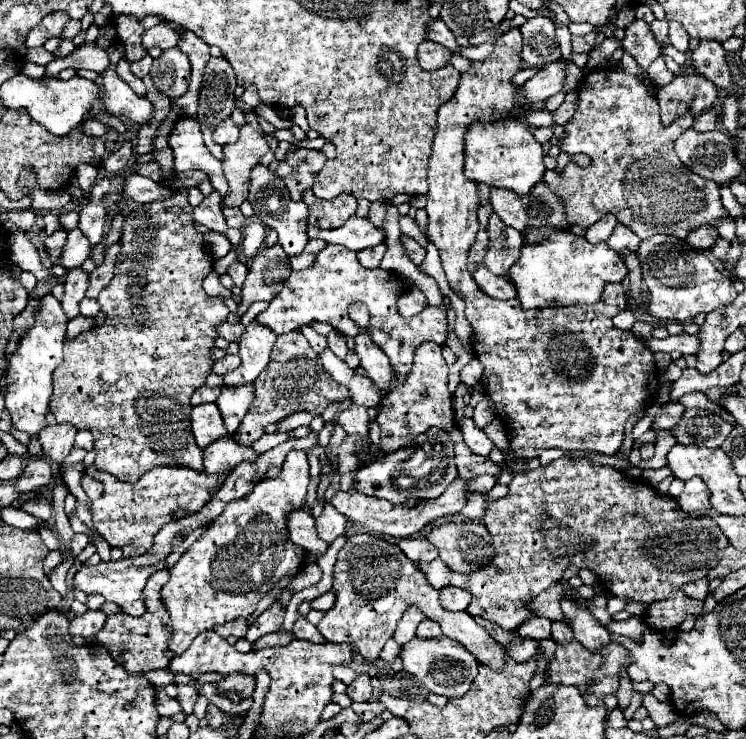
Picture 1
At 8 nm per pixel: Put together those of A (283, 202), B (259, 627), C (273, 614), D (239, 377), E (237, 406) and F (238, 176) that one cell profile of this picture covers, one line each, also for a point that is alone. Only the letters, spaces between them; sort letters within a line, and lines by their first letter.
A
B C
D
E
F

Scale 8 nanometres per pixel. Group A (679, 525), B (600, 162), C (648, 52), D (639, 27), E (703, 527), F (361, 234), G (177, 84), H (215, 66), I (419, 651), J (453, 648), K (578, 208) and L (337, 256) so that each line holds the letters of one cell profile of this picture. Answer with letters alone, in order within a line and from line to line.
A E
B K
C D
F
G
H
I J
L

